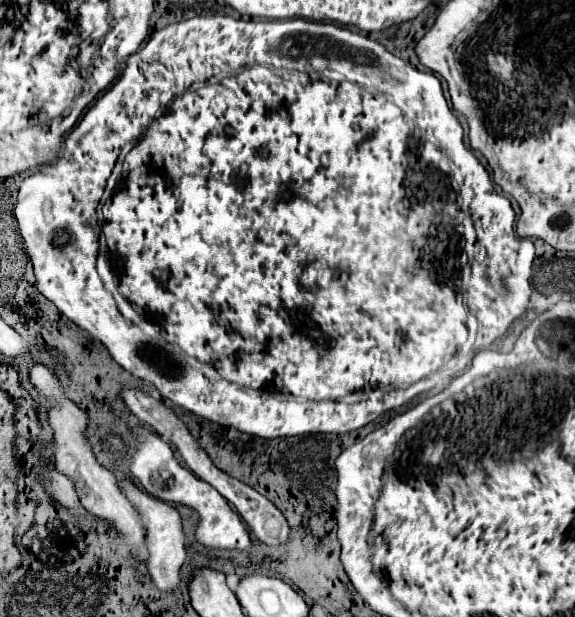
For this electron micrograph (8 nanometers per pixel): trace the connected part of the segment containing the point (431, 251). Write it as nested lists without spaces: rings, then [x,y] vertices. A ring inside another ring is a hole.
[[[196,16],[196,18],[184,20],[184,22],[178,22],[178,24],[170,24],[170,26],[162,28],[162,30],[154,32],[152,38],[146,42],[146,46],[142,46],[136,54],[132,54],[132,56],[126,60],[126,66],[124,66],[120,78],[108,88],[108,92],[106,92],[104,96],[100,96],[100,98],[96,100],[94,106],[90,106],[90,110],[88,110],[86,116],[80,120],[80,124],[68,134],[68,138],[64,140],[62,152],[60,152],[60,156],[56,158],[56,162],[44,164],[38,172],[34,172],[34,174],[30,174],[30,176],[26,176],[26,178],[22,180],[22,186],[20,186],[20,192],[18,192],[18,202],[16,202],[16,220],[18,220],[18,228],[20,228],[20,234],[22,234],[24,244],[26,244],[26,252],[28,252],[28,256],[30,256],[32,264],[34,264],[34,270],[36,270],[36,286],[38,286],[38,290],[40,290],[48,300],[52,300],[52,302],[56,304],[56,308],[58,308],[64,316],[68,316],[74,324],[78,324],[82,330],[86,330],[86,332],[92,334],[94,338],[98,338],[98,340],[108,348],[110,356],[112,356],[124,370],[128,370],[132,376],[136,376],[136,378],[140,378],[140,380],[152,382],[152,384],[160,390],[160,394],[162,394],[164,398],[172,400],[174,404],[178,404],[178,406],[182,406],[182,408],[186,408],[186,410],[190,410],[190,412],[194,412],[194,414],[198,414],[198,416],[202,416],[202,418],[206,418],[206,420],[212,420],[212,422],[222,424],[222,426],[232,426],[232,428],[236,428],[236,430],[240,430],[240,432],[246,432],[246,434],[252,434],[252,436],[258,436],[258,438],[266,438],[266,440],[270,440],[270,438],[280,438],[280,436],[320,434],[320,432],[346,434],[346,432],[352,432],[352,430],[358,430],[358,428],[370,424],[370,422],[376,420],[380,414],[384,414],[384,412],[388,412],[388,410],[392,410],[392,408],[398,408],[398,406],[402,406],[402,404],[406,404],[406,402],[410,400],[421,397],[423,401],[424,399],[432,398],[432,396],[439,394],[445,388],[448,388],[455,378],[458,379],[458,377],[469,370],[473,359],[478,353],[489,352],[492,363],[506,363],[504,362],[504,360],[506,360],[505,356],[514,348],[524,328],[532,323],[532,313],[529,314],[529,309],[527,308],[530,292],[532,292],[532,288],[530,288],[530,284],[528,284],[528,278],[530,278],[532,260],[534,260],[534,244],[532,244],[528,238],[520,238],[520,236],[518,236],[518,232],[516,232],[516,228],[514,228],[516,216],[514,216],[514,210],[512,210],[512,206],[510,206],[510,200],[494,190],[494,182],[492,182],[490,174],[488,174],[486,168],[478,162],[478,158],[472,154],[472,150],[466,148],[463,136],[464,131],[462,126],[458,124],[456,116],[452,114],[452,110],[448,108],[448,104],[446,104],[446,100],[444,100],[440,80],[438,80],[434,74],[416,70],[412,64],[408,64],[408,62],[404,62],[402,58],[390,54],[390,52],[388,52],[382,44],[378,44],[376,40],[370,40],[370,38],[358,34],[358,32],[352,32],[352,30],[342,28],[342,26],[336,26],[336,24],[318,24],[318,22],[308,22],[308,20],[300,20],[300,18],[298,18],[298,20],[254,22],[254,20],[236,20],[236,18],[232,18],[232,16]],[[158,108],[164,108],[164,114],[162,114],[160,118],[152,120],[152,116],[156,114]],[[448,148],[452,148],[452,152],[460,152],[460,162],[452,162],[448,156],[444,156],[444,152],[448,152]],[[131,149],[132,168],[128,170],[128,174],[122,174],[121,178],[121,164]],[[102,214],[104,214],[102,232],[104,232],[104,236],[106,236],[106,244],[108,244],[108,250],[110,250],[112,272],[114,272],[113,281],[107,284],[102,282],[100,276],[98,276],[98,272],[96,272],[96,256],[100,253],[99,236],[101,233],[98,221],[103,218]],[[138,318],[139,320],[141,318],[142,330],[136,326]]]

